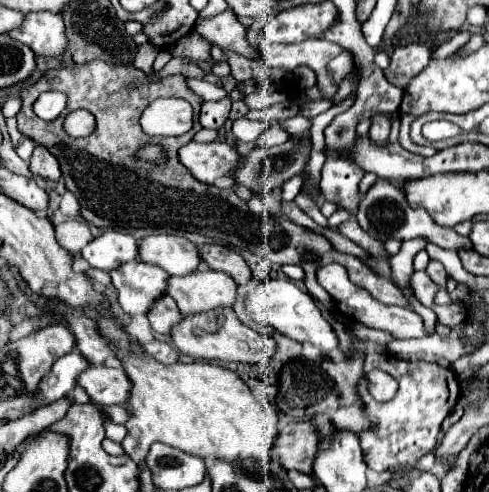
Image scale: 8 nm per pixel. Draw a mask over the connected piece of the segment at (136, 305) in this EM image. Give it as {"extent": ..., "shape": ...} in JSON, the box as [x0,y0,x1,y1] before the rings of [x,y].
{"extent":[111,259,169,315],"shape":[[[139,259],[123,263],[121,267],[111,271],[111,281],[119,293],[119,305],[123,307],[125,313],[129,315],[137,315],[137,313],[147,313],[149,307],[165,293],[165,279],[169,275],[165,271],[161,271],[159,267],[153,267],[149,263],[141,263]]]}

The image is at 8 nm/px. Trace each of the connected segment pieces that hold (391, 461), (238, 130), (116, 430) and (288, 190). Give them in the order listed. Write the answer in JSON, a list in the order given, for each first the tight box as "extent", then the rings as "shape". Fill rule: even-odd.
[{"extent":[357,353,461,473],"shape":[[[369,353],[365,357],[363,371],[367,373],[373,369],[381,369],[389,373],[399,383],[395,397],[387,403],[379,403],[371,399],[369,393],[365,393],[367,391],[365,377],[359,379],[357,383],[357,395],[363,401],[363,411],[371,423],[369,429],[359,433],[363,457],[369,469],[383,473],[397,465],[413,465],[435,447],[437,431],[441,429],[443,419],[453,411],[461,387],[457,375],[447,367],[441,367],[437,363],[425,363],[425,361],[413,363],[413,361],[397,359],[395,355],[389,353]]]},{"extent":[233,119,269,143],"shape":[[[237,119],[233,123],[233,135],[245,143],[257,143],[259,135],[265,131],[269,123],[261,123],[261,121],[249,121],[249,119]]]},{"extent":[105,419,127,443],"shape":[[[105,419],[105,429],[107,429],[107,437],[111,441],[117,441],[117,443],[121,443],[123,437],[125,437],[125,433],[127,433],[123,425],[111,425],[109,419]]]},{"extent":[281,175,301,201],"shape":[[[297,175],[297,177],[289,179],[289,181],[281,187],[281,197],[283,197],[285,201],[293,201],[299,191],[301,191],[301,177]]]}]

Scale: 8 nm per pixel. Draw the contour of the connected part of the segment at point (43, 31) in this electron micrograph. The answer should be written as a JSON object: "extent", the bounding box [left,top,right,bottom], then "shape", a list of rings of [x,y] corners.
{"extent":[7,11,67,57],"shape":[[[51,11],[27,13],[21,27],[11,29],[7,35],[31,47],[37,55],[47,57],[61,55],[67,45],[63,19]]]}

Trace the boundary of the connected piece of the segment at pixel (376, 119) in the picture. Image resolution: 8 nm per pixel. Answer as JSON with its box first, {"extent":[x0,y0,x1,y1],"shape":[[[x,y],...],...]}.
{"extent":[369,113,391,145],"shape":[[[383,113],[373,115],[373,125],[369,129],[369,139],[377,145],[387,145],[389,143],[389,131],[391,131],[391,123],[387,121],[387,117]]]}

